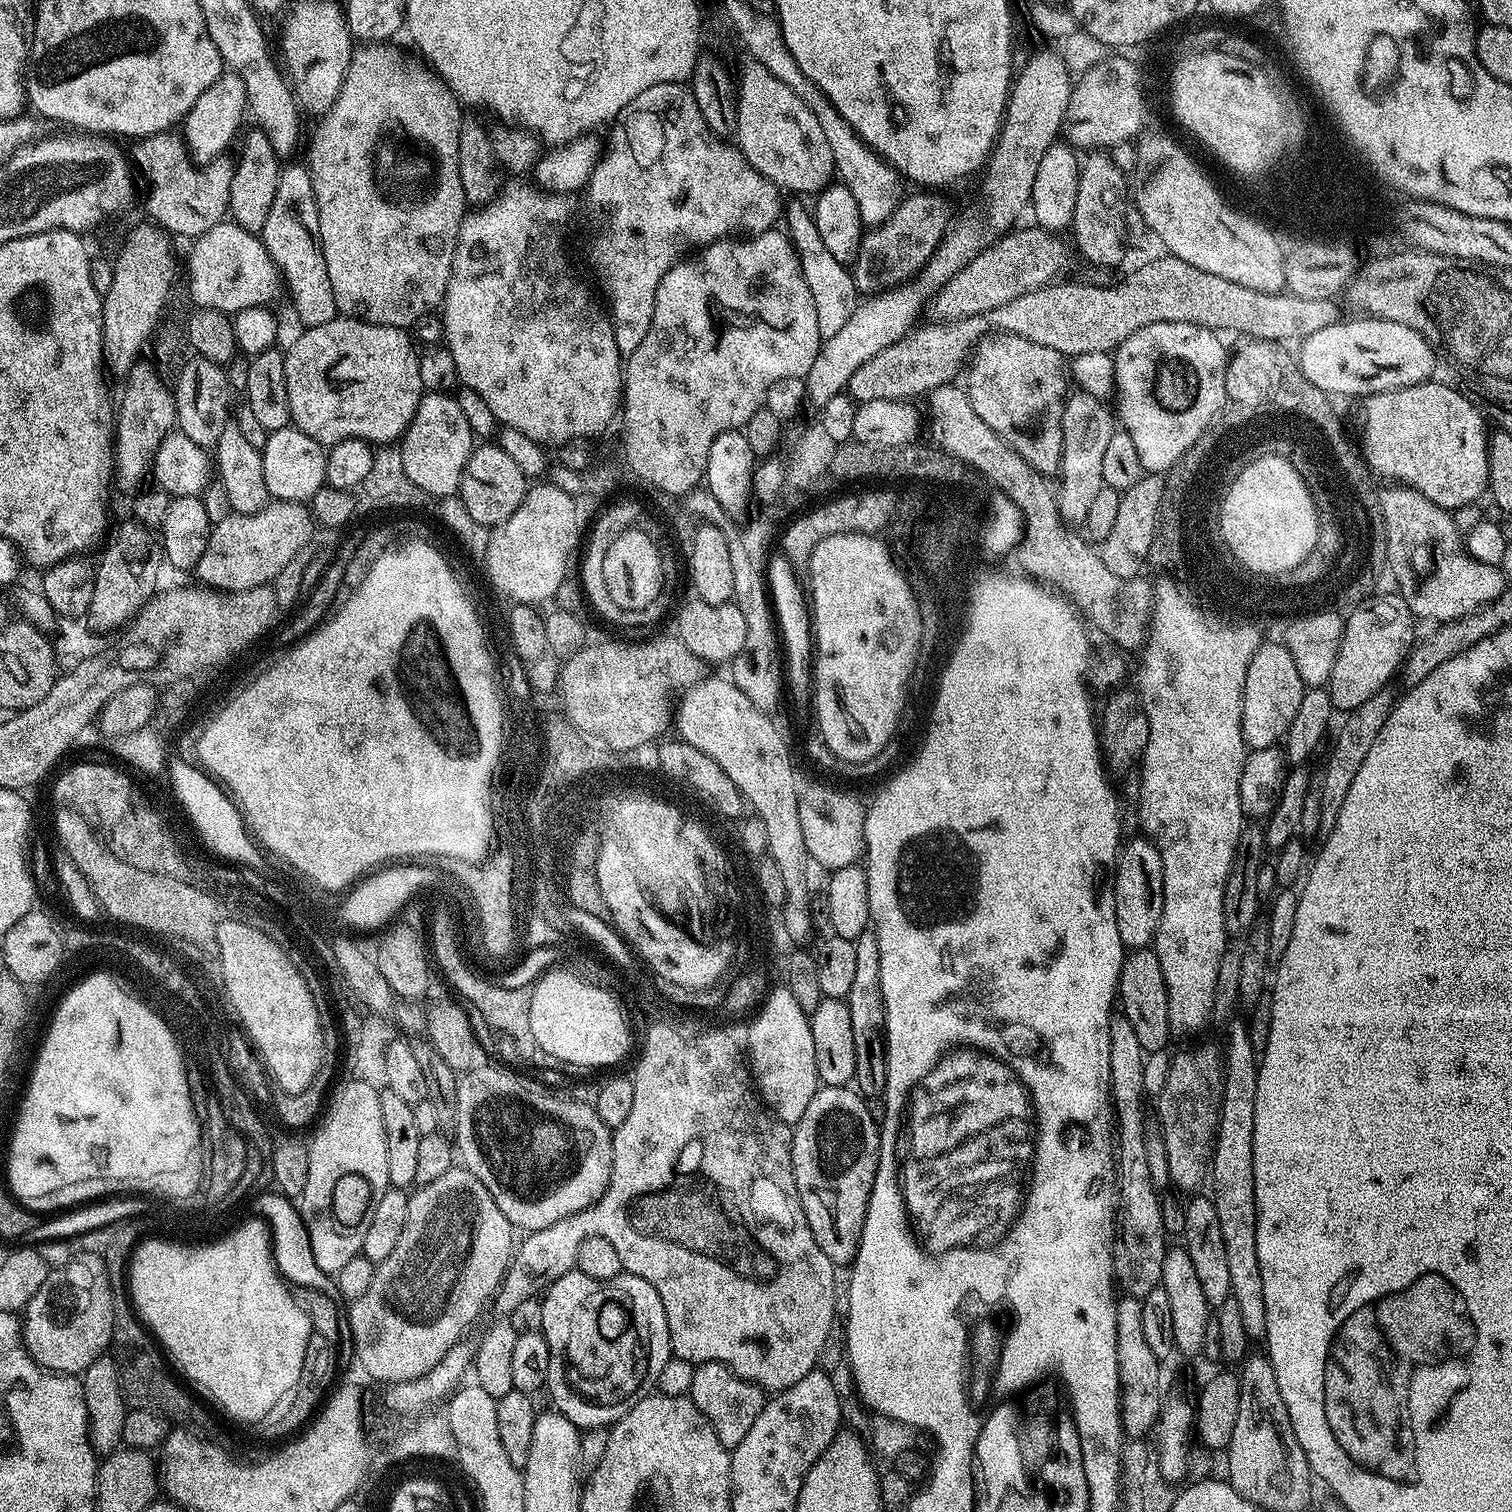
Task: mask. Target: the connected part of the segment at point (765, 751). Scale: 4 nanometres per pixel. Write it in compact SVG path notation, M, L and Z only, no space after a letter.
M705 678L700 683L683 693L681 702L674 712L674 728L677 728L679 739L702 750L702 754L710 754L726 774L730 774L730 782L738 786L741 794L752 804L761 819L760 828L766 832L764 839L768 844L768 852L771 863L780 868L782 881L788 883L787 924L795 937L804 937L808 932L808 923L814 920L813 915L808 912L808 900L810 904L810 892L808 896L808 884L804 881L804 867L810 864L809 855L802 838L802 827L799 822L799 800L798 789L796 790L796 776L794 769L784 759L784 752L789 745L780 737L780 732L767 720L765 713L756 708L746 694L742 692L731 679L711 680Z

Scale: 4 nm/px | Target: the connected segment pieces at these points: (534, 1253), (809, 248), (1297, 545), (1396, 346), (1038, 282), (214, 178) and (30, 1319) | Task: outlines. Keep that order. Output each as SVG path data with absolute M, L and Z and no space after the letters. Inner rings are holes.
M708 1030L703 1031L700 1036L688 1036L686 1040L688 1044L688 1084L684 1084L686 1080L682 1078L668 1078L668 1076L674 1076L674 1074L668 1074L668 1070L662 1068L662 1072L656 1072L652 1070L652 1066L666 1066L666 1058L660 1056L660 1050L638 1050L638 1061L636 1069L630 1072L630 1079L634 1086L634 1103L632 1109L630 1109L630 1115L626 1118L626 1122L622 1122L622 1126L618 1126L612 1134L612 1173L610 1174L610 1182L608 1188L604 1192L602 1199L597 1204L592 1204L586 1210L582 1210L578 1214L573 1216L567 1216L562 1218L558 1222L554 1222L550 1226L546 1226L542 1230L537 1232L527 1233L523 1238L524 1241L519 1241L518 1247L515 1249L514 1255L509 1263L508 1271L504 1274L504 1280L500 1284L500 1287L494 1297L494 1305L498 1313L500 1314L511 1314L514 1310L514 1306L519 1306L520 1303L526 1302L527 1300L533 1299L534 1293L532 1292L535 1288L543 1289L545 1286L553 1284L558 1278L562 1278L562 1274L573 1271L576 1268L576 1251L578 1246L588 1236L604 1236L606 1242L610 1242L614 1246L614 1251L618 1254L620 1259L620 1267L623 1271L631 1274L631 1276L641 1276L646 1282L650 1282L650 1286L654 1286L654 1290L658 1290L658 1298L662 1298L662 1306L664 1307L664 1313L666 1314L666 1322L668 1323L668 1329L670 1330L670 1342L672 1343L672 1354L677 1360L689 1360L694 1366L698 1364L705 1364L706 1362L718 1362L719 1364L725 1364L727 1368L732 1369L733 1374L739 1376L740 1379L748 1381L750 1384L758 1385L761 1390L768 1394L775 1394L786 1390L790 1386L794 1386L794 1382L800 1381L802 1378L806 1378L806 1374L810 1374L817 1367L817 1360L819 1358L819 1351L821 1344L823 1343L824 1333L829 1333L834 1329L834 1325L837 1323L836 1320L836 1272L837 1269L830 1262L830 1258L826 1258L826 1254L822 1254L822 1250L818 1246L818 1242L814 1238L814 1234L810 1230L810 1226L806 1222L806 1214L802 1210L802 1202L800 1201L800 1195L798 1194L798 1186L796 1185L796 1179L794 1178L794 1170L792 1169L792 1140L784 1140L786 1136L782 1136L782 1140L778 1142L762 1142L760 1136L758 1136L758 1126L760 1126L760 1111L763 1108L756 1108L756 1100L752 1100L752 1096L748 1096L748 1088L744 1088L744 1084L740 1084L740 1080L744 1080L744 1068L740 1068L740 1064L736 1064L736 1060L740 1060L740 1056L736 1056L736 1047L732 1048L732 1044L728 1044L728 1040L724 1040L724 1036L712 1036Z
M792 204L789 208L787 205L786 220L787 216L786 232L796 248L806 286L810 286L810 295L814 297L814 310L818 313L818 334L821 341L829 340L838 334L838 330L842 330L842 326L846 326L846 322L850 322L850 314L858 303L856 279L842 262L837 262L832 257L830 250L826 250L822 237L818 235L816 217L809 209L807 212L800 204Z
M1270 455L1260 457L1233 478L1224 494L1221 502L1221 536L1226 546L1240 556L1243 566L1248 566L1252 571L1266 575L1292 571L1307 557L1306 546L1312 545L1313 537L1317 535L1314 504L1310 490L1290 461Z
M1360 318L1364 320L1348 320L1326 326L1326 330L1318 330L1318 334L1310 334L1299 345L1298 363L1302 374L1318 390L1325 394L1336 396L1360 396L1367 398L1376 392L1389 392L1406 386L1423 384L1429 379L1432 367L1436 364L1433 345L1418 331L1410 330L1410 326L1402 326L1402 322L1390 322L1375 318Z
M1039 226L1031 227L1024 228L1021 232L1009 231L999 240L995 240L986 250L979 252L965 268L958 270L958 274L954 274L954 278L950 278L950 282L946 282L932 297L930 312L932 308L933 314L936 315L933 317L941 322L962 319L964 316L982 315L1006 302L1018 299L1022 294L1033 292L1053 283L1055 276L1052 275L1059 270L1060 259L1064 256L1059 242L1056 241L1059 239Z
M176 130L159 132L158 134L154 134L153 136L145 136L137 144L140 145L137 146L134 154L132 153L135 165L138 167L139 173L141 170L141 172L150 180L150 184L152 186L152 189L150 189L148 192L148 212L153 217L149 217L151 217L153 221L156 221L164 229L165 232L171 234L176 238L179 238L179 236L188 236L187 238L195 238L197 236L201 236L202 234L206 234L206 230L210 230L214 226L225 223L226 217L230 212L228 206L228 203L230 202L230 186L232 185L232 179L234 178L234 174L236 173L233 161L231 159L228 161L229 157L227 155L218 156L215 160L201 163L198 166L197 161L193 160L192 158L192 153L188 151L188 145L185 144L183 135L181 135L181 133Z
M92 1255L83 1258L68 1258L61 1268L53 1267L38 1286L37 1293L30 1298L22 1312L22 1335L24 1346L41 1368L65 1374L83 1374L91 1364L109 1351L112 1331L116 1325L117 1297L112 1297L113 1277L103 1258Z

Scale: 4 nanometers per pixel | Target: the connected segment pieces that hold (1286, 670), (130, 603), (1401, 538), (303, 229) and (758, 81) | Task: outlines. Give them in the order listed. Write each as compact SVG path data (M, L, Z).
M1278 642L1261 643L1246 670L1240 719L1245 745L1252 750L1279 745L1288 732L1290 722L1294 722L1294 714L1298 714L1298 705L1302 703L1305 691L1306 685L1302 678L1298 678L1294 660L1288 653L1282 654L1282 650L1278 650Z
M135 522L124 524L114 532L103 545L105 548L100 556L100 565L97 563L94 568L94 598L90 598L87 614L89 629L96 634L108 634L104 632L112 632L115 628L123 629L136 619L144 604L158 589L156 575L162 565L162 552L153 533L143 524Z
M1392 482L1389 488L1379 489L1379 501L1384 528L1384 552L1388 555L1388 568L1396 579L1395 591L1412 608L1413 617L1420 620L1447 622L1463 620L1466 614L1477 612L1480 608L1493 604L1506 587L1504 576L1495 564L1478 562L1468 553L1466 540L1454 526L1451 511L1426 498L1418 490L1409 488L1403 482Z
M303 163L283 169L274 194L274 206L266 214L266 226L262 239L270 258L276 264L282 284L292 295L292 308L304 328L322 326L322 322L335 320L338 313L334 302L334 290L330 286L330 274L326 274L326 258L320 249L318 230L318 206L312 189L312 175Z
M749 63L749 68L741 76L738 76L738 87L736 89L736 131L734 133L734 143L740 149L741 154L758 170L758 174L765 176L770 182L774 182L776 187L788 192L812 192L819 194L833 183L836 163L834 154L830 150L830 142L826 142L826 134L822 131L822 126L818 126L818 118L774 74L761 64Z

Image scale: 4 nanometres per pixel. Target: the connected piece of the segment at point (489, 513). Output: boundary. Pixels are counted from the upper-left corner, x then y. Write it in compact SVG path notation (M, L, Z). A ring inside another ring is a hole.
M499 443L481 444L484 444L481 448L479 445L472 449L468 465L464 467L464 477L460 480L458 495L474 522L485 526L497 525L506 522L506 518L510 518L510 514L518 510L529 490L530 480L518 466L518 462L514 462L514 458L510 458L510 454L500 448Z

